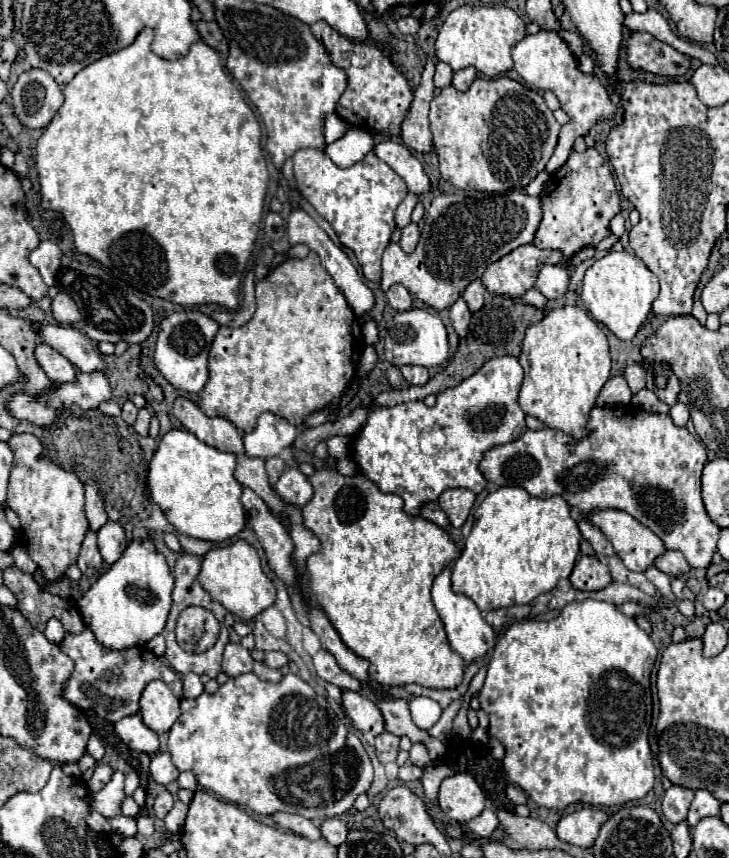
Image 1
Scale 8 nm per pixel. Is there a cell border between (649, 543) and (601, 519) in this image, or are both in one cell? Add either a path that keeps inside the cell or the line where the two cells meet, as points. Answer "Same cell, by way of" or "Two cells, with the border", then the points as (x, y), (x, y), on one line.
Same cell, by way of (615, 530)

